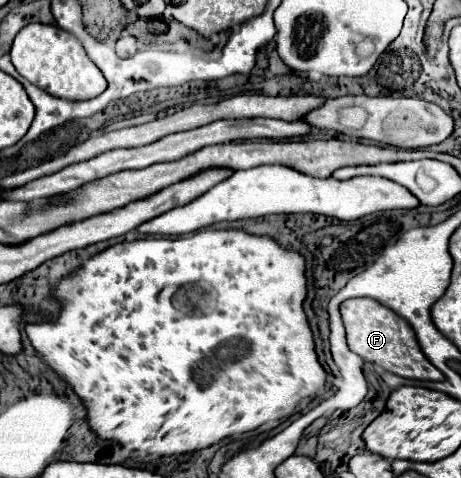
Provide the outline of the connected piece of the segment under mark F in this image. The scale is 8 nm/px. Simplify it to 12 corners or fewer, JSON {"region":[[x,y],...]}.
{"region":[[373,298],[341,304],[351,352],[403,378],[443,380],[413,328]]}

